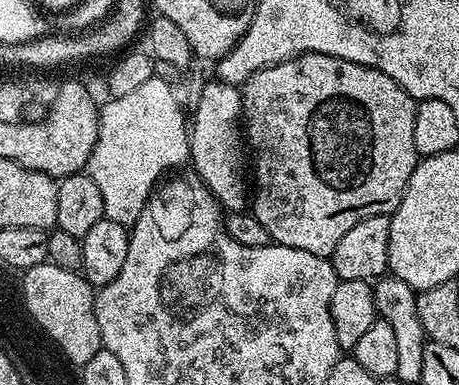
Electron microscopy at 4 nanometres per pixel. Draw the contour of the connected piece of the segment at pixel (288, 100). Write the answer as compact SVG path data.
M304 52L301 56L295 56L289 60L278 62L274 66L266 66L265 68L260 68L256 71L256 73L254 73L251 78L248 79L244 85L242 85L240 107L242 109L242 132L246 137L246 144L250 149L250 152L250 147L252 147L252 152L256 155L256 180L260 183L260 185L256 188L256 192L254 188L254 195L250 200L250 211L252 215L258 218L258 222L262 222L262 226L266 226L269 237L271 237L275 243L286 246L287 248L302 250L309 257L322 256L328 258L331 257L334 246L338 246L338 242L342 242L342 234L346 234L346 230L350 230L352 227L358 226L358 222L362 222L371 216L388 216L389 214L395 212L396 208L400 204L401 198L404 197L406 186L410 182L410 174L414 174L414 170L416 169L416 165L418 163L416 147L414 146L414 118L416 117L416 105L417 101L412 99L412 95L406 90L402 90L402 86L398 86L398 82L394 82L394 78L390 78L386 74L382 74L382 70L374 70L370 66L362 66L358 62L346 62L346 58L338 58L337 56L331 56L330 54Z

